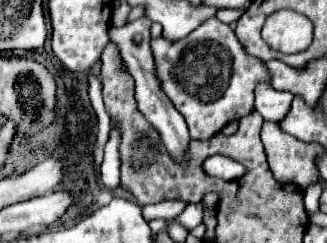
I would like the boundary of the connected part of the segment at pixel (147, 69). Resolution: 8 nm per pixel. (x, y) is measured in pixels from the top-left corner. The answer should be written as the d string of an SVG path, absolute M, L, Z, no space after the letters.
M140 17L132 23L126 23L124 27L114 27L110 25L108 29L108 37L110 41L114 41L120 47L122 59L130 71L130 75L136 81L136 101L138 101L138 109L144 113L144 117L160 131L162 141L168 149L168 153L176 159L176 161L184 161L186 155L186 147L190 143L190 135L188 135L188 127L184 117L174 109L174 105L170 103L170 99L166 97L166 93L160 87L160 81L156 77L156 69L154 69L154 57L150 51L150 21L146 17Z

